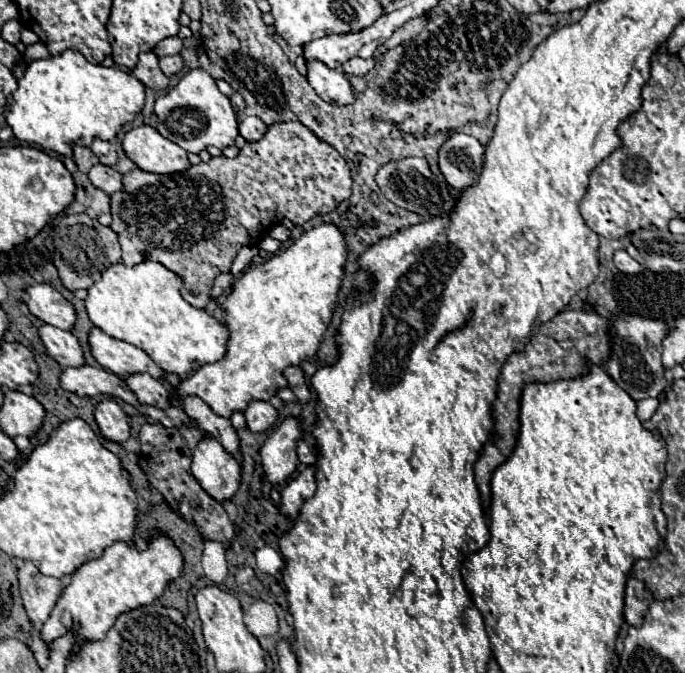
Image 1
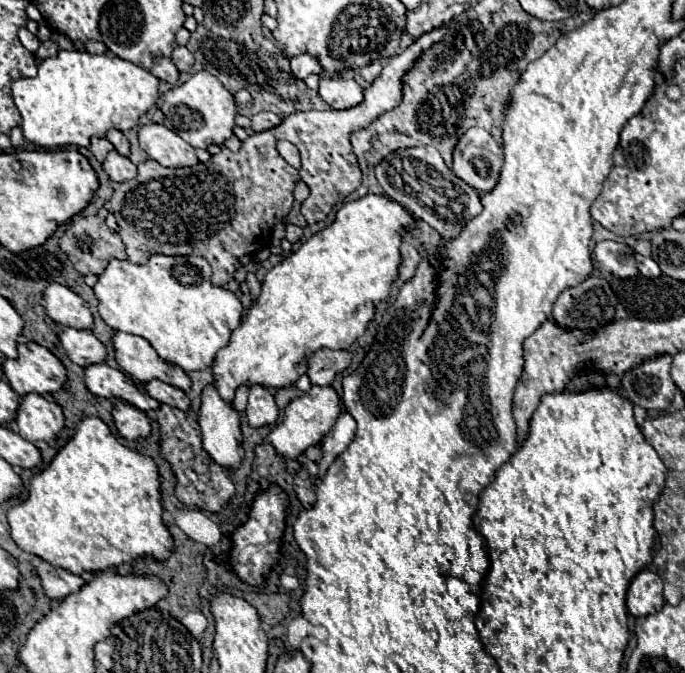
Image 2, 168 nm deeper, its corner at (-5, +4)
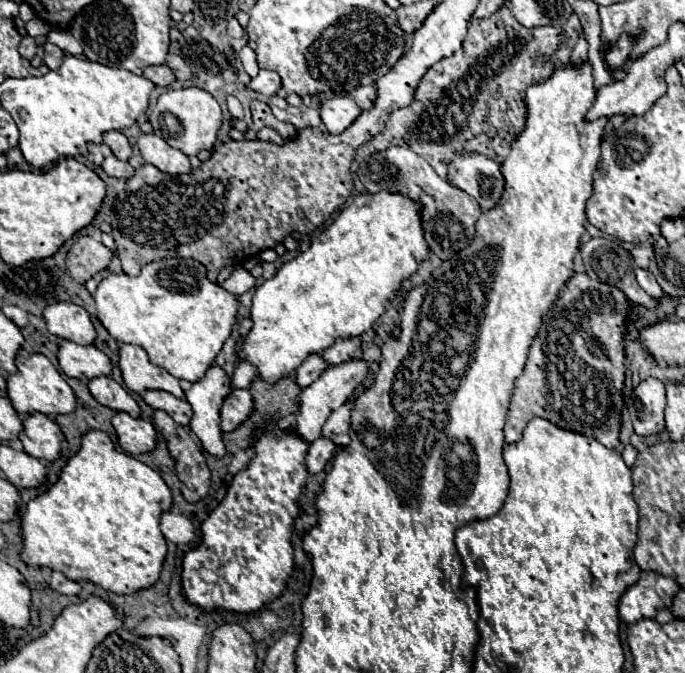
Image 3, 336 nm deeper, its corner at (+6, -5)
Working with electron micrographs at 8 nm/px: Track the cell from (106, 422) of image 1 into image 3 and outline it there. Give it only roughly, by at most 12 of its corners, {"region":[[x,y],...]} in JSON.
{"region":[[116,413],[112,425],[126,453],[154,449],[156,431],[144,419]]}

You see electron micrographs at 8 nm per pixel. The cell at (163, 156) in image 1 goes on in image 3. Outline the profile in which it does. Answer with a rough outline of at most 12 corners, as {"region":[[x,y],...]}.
{"region":[[140,133],[146,163],[168,175],[188,173],[188,157],[154,133]]}

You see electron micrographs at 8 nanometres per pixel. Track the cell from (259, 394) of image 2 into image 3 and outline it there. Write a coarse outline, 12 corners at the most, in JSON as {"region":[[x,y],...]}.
{"region":[[232,391],[222,405],[222,431],[234,431],[254,413],[254,397]]}

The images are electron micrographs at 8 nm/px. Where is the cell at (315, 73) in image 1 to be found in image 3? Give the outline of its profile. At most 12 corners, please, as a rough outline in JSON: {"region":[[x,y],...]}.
{"region":[[344,95],[320,101],[330,133],[344,131],[362,109]]}

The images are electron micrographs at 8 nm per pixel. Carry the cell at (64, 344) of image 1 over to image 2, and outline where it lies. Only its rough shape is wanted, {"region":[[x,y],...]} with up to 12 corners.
{"region":[[91,330],[59,334],[67,356],[83,368],[107,358]]}

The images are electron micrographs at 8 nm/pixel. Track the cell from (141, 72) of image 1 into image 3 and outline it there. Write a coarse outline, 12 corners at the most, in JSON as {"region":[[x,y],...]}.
{"region":[[166,65],[146,67],[144,77],[168,87],[176,77]]}

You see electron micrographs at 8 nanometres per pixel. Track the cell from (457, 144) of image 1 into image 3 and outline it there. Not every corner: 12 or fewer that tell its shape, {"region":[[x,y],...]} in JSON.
{"region":[[478,151],[456,155],[448,181],[494,207],[504,189],[500,165]]}

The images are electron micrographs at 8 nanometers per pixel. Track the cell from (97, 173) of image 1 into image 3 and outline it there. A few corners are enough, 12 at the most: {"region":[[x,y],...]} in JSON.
{"region":[[106,157],[102,169],[116,179],[130,179],[134,169],[128,161]]}

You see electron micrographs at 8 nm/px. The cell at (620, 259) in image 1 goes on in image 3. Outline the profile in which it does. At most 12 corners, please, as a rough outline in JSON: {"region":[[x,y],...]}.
{"region":[[638,267],[636,281],[650,297],[660,299],[664,291],[650,271]]}

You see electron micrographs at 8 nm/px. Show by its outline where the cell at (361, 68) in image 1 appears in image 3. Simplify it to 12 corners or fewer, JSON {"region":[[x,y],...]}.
{"region":[[374,85],[356,87],[354,101],[362,109],[370,109],[376,99]]}

